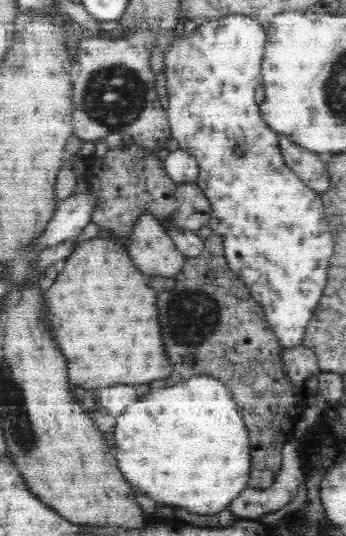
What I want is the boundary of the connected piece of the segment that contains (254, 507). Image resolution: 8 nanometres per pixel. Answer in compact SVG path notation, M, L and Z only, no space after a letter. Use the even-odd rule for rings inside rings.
M300 443L283 447L281 468L272 487L265 491L255 491L247 487L231 501L228 509L236 518L260 519L266 513L282 509L298 493L300 485L306 483L302 472Z

